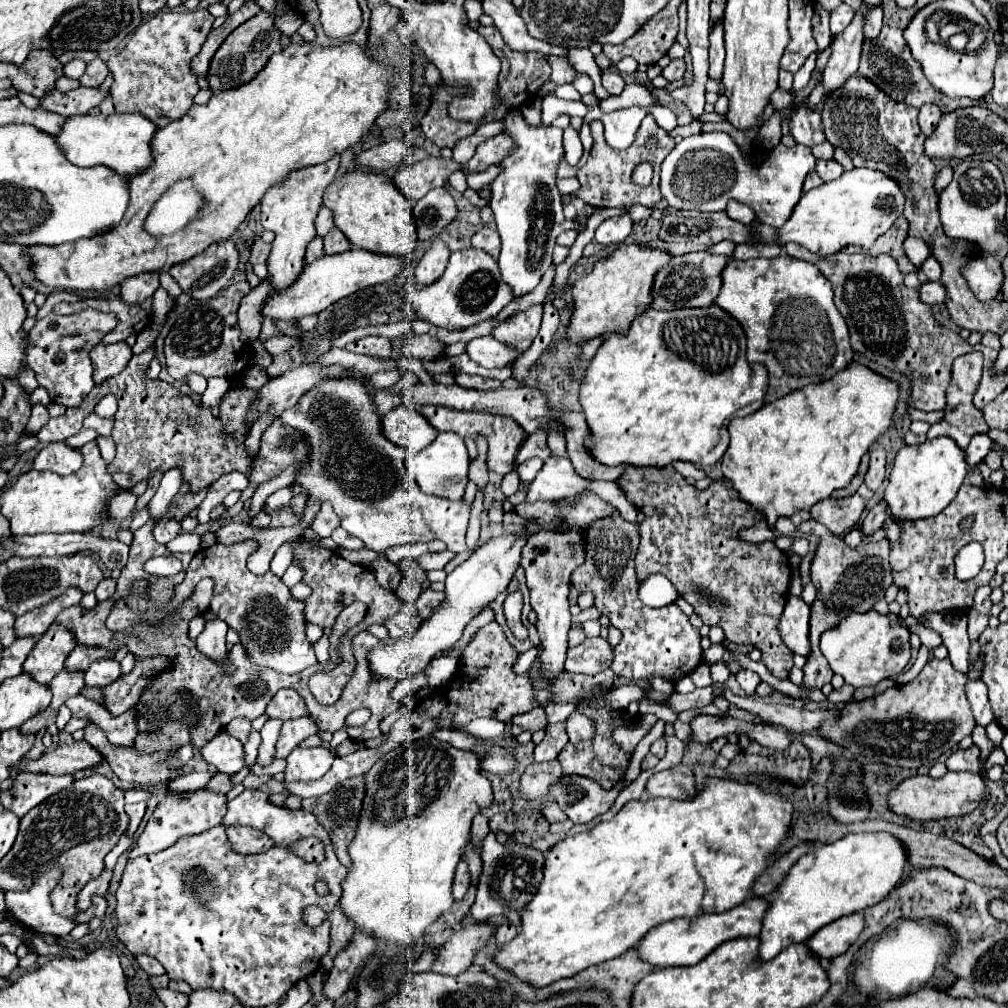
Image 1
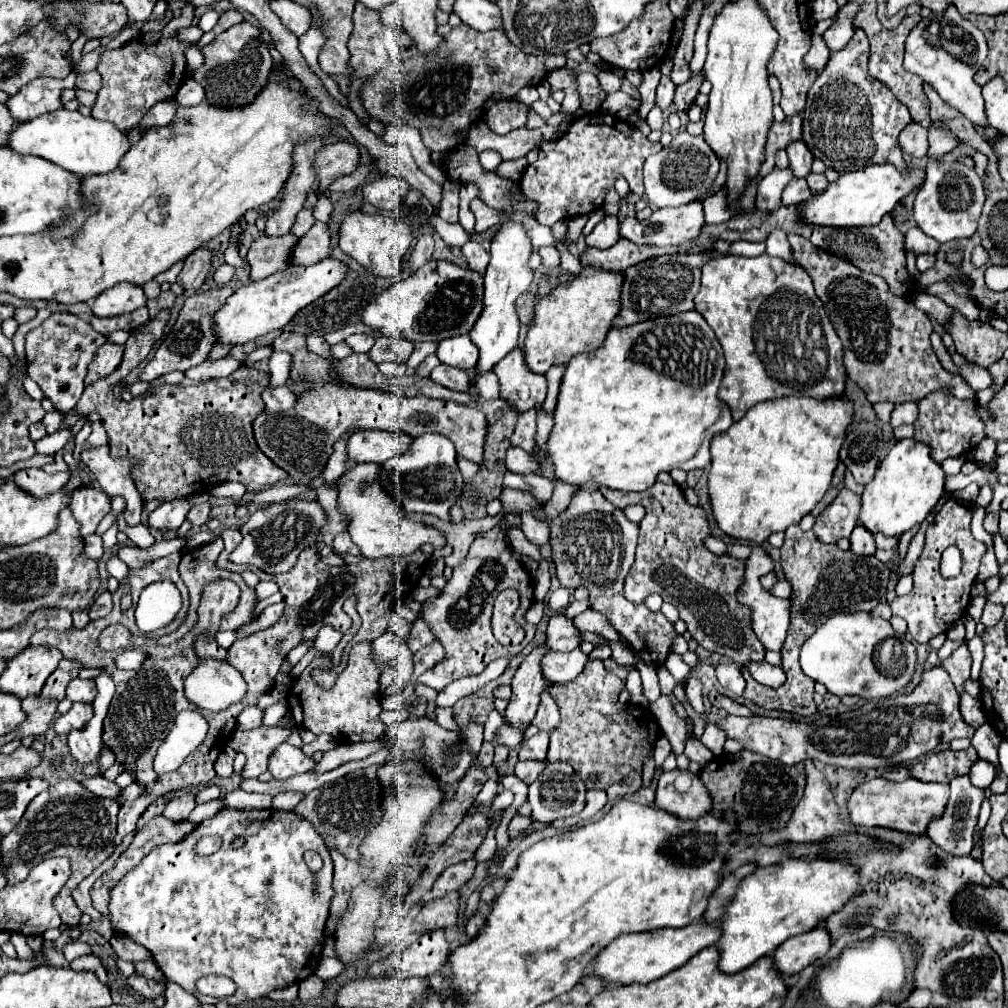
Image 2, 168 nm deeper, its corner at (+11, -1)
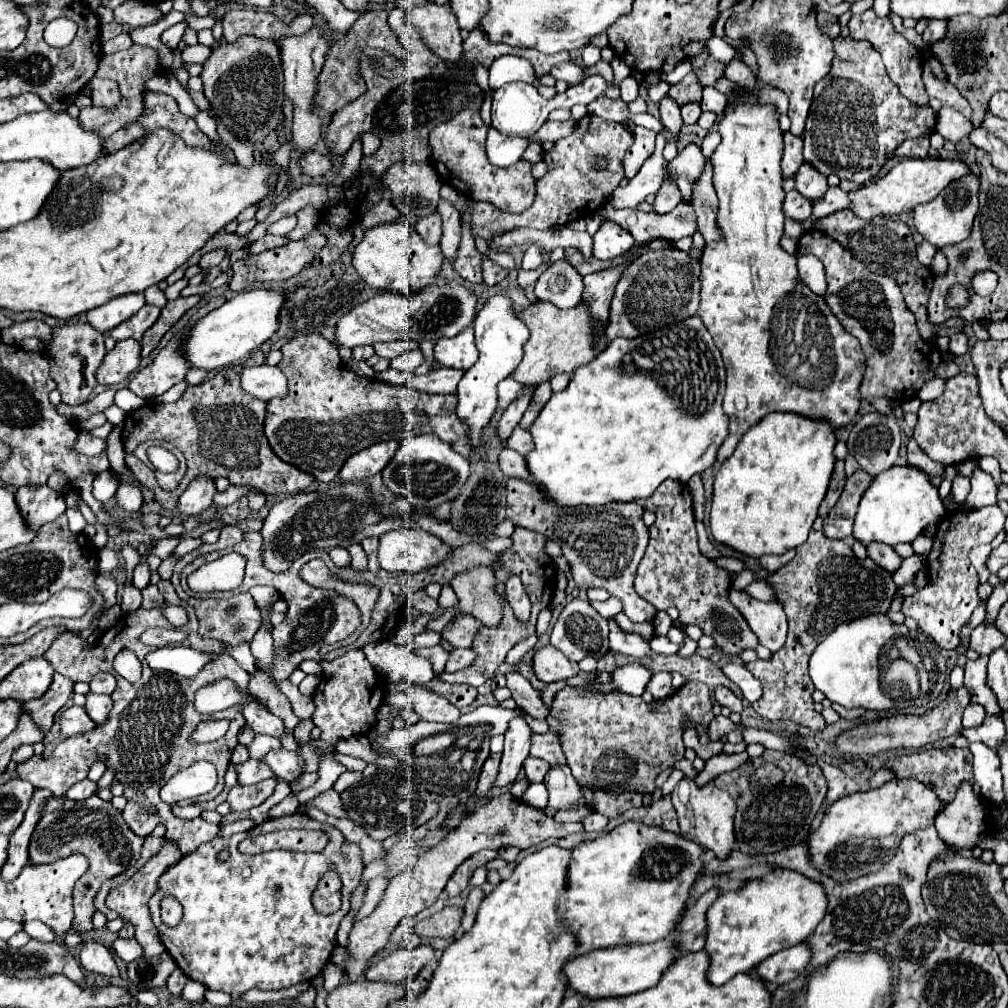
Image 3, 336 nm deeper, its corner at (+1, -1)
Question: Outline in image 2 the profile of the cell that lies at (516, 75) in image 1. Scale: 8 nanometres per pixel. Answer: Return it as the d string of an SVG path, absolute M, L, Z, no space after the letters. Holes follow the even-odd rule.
M464 24L452 28L444 36L444 44L440 48L434 48L432 52L420 52L414 44L414 40L402 30L394 28L390 34L392 42L398 44L398 54L392 56L392 62L388 68L372 76L368 82L364 82L360 90L362 106L364 110L384 126L414 126L422 134L422 142L430 152L444 152L456 144L454 132L458 128L468 130L474 122L482 120L488 108L496 104L498 100L504 98L514 98L520 88L524 86L538 86L540 82L546 80L548 72L566 66L566 56L558 54L544 54L544 56L534 56L534 54L524 54L520 48L516 48L502 30L492 30L492 32L478 32L472 30ZM490 68L500 68L500 72L492 74Z

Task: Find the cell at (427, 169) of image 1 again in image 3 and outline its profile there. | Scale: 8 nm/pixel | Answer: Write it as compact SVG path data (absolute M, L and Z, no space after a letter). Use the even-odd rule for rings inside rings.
M382 198L378 204L374 204L366 216L362 218L362 226L364 228L372 228L378 224L386 224L386 222L394 222L400 216L400 212L394 208L394 204L390 202L390 198Z

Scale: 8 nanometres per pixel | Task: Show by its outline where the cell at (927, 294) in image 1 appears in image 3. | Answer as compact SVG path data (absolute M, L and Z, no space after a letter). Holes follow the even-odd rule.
M956 332L950 336L950 352L956 356L968 352L968 336L964 332Z

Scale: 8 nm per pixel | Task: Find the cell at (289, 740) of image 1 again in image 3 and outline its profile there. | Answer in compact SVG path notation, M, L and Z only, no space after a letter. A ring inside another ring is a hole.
M246 760L244 764L236 766L238 784L256 784L266 778L272 778L274 772L262 760Z

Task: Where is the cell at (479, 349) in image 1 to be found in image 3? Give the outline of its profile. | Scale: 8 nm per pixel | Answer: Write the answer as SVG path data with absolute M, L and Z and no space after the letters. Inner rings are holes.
M466 328L454 338L438 340L434 344L434 358L448 368L468 370L478 362L478 348L474 344L474 328Z

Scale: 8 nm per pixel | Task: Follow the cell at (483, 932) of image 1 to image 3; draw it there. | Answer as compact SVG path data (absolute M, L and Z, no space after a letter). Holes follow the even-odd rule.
M422 944L414 950L396 950L388 958L370 966L364 976L374 982L412 980L430 960L436 960L436 950L430 944Z

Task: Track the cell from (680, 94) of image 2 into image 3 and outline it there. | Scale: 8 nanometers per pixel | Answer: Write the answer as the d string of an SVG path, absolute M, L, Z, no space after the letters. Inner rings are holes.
M686 102L682 106L682 120L686 124L694 124L698 118L700 118L700 102Z

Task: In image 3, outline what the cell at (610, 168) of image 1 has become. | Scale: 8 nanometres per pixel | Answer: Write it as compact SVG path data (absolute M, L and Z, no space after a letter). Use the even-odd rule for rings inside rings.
M586 114L570 136L558 140L554 144L554 148L544 154L548 172L536 180L536 200L522 214L502 212L488 202L468 200L454 188L450 190L446 184L442 186L440 196L450 200L458 210L462 210L466 206L466 202L472 202L472 208L474 208L474 212L472 212L473 238L482 237L488 244L496 234L502 234L506 230L520 228L520 226L536 228L536 230L550 230L554 226L564 226L576 218L584 218L584 216L590 218L600 208L604 208L604 204L608 202L608 198L612 196L612 192L616 190L620 180L624 178L622 160L624 160L624 152L628 150L628 146L632 142L634 142L634 134L630 130L626 130L624 124L608 122L594 114ZM600 156L606 158L606 168L602 168L602 170L596 166Z

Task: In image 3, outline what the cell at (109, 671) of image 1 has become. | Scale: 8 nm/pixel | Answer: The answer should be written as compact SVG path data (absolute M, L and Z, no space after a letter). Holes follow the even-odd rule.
M88 692L86 694L86 712L90 714L90 718L96 722L96 724L102 724L112 708L112 698L106 696L106 694L94 694L94 692Z

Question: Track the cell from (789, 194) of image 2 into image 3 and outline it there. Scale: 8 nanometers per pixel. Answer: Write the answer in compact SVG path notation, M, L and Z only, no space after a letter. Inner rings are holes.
M792 188L790 192L786 192L786 198L784 198L784 214L786 218L802 222L812 214L812 202Z

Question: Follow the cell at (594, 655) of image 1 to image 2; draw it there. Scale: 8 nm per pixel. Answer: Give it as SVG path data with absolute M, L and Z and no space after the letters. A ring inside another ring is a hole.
M576 648L572 652L548 652L540 662L544 678L550 682L568 682L574 680L586 666L588 656Z

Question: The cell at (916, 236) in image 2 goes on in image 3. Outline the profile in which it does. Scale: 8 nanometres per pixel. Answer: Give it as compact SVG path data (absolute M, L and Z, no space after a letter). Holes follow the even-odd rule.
M939 249L934 256L930 269L935 276L941 276L942 274L945 274L947 267L947 259Z

